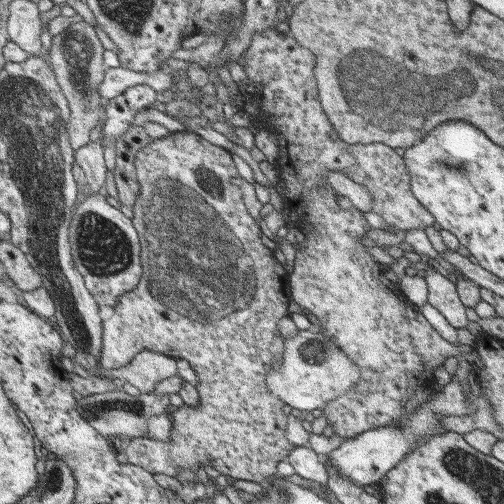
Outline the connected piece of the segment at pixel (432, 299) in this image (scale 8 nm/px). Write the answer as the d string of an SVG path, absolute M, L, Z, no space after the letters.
M429 267L423 276L427 287L427 303L439 311L439 314L453 327L465 328L468 320L464 305L457 296L455 284L450 282L444 272Z

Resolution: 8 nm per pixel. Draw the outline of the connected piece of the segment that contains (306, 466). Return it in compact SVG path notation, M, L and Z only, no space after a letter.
M310 446L295 447L286 461L294 467L295 478L307 483L328 484L330 474L325 457Z

